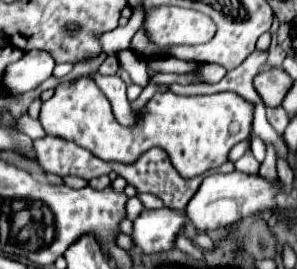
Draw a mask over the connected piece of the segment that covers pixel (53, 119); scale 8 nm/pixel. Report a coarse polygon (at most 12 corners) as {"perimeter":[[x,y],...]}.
{"perimeter":[[85,75],[41,103],[47,135],[105,161],[163,147],[183,177],[229,161],[255,105],[165,93],[115,119]]}

